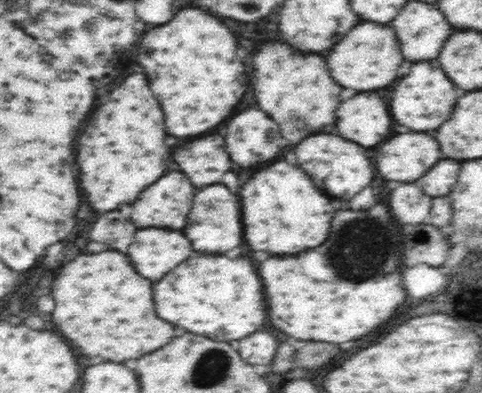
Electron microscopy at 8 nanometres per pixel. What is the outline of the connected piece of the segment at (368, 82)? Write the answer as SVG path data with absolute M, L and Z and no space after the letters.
M362 22L358 26L354 26L326 56L328 64L330 64L330 74L334 76L334 80L344 86L344 88L352 88L358 92L366 92L366 90L378 90L384 86L390 86L398 76L400 76L400 66L404 62L402 52L400 52L400 44L396 38L394 28L390 28L388 24L376 24L376 22Z

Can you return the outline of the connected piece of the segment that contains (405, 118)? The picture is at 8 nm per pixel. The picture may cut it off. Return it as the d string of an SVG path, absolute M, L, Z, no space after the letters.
M428 60L412 64L410 74L394 84L394 92L390 96L390 112L396 118L396 122L416 132L436 130L442 122L450 118L450 112L454 110L456 100L464 96L464 90L454 86L450 78L444 74L444 70L434 64L436 62L428 62Z

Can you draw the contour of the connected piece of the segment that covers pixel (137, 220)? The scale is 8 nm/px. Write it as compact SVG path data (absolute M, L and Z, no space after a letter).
M168 172L160 180L156 180L152 186L148 186L140 198L132 204L132 220L138 228L174 228L180 230L186 226L188 212L192 208L192 198L196 194L196 188L182 172Z

